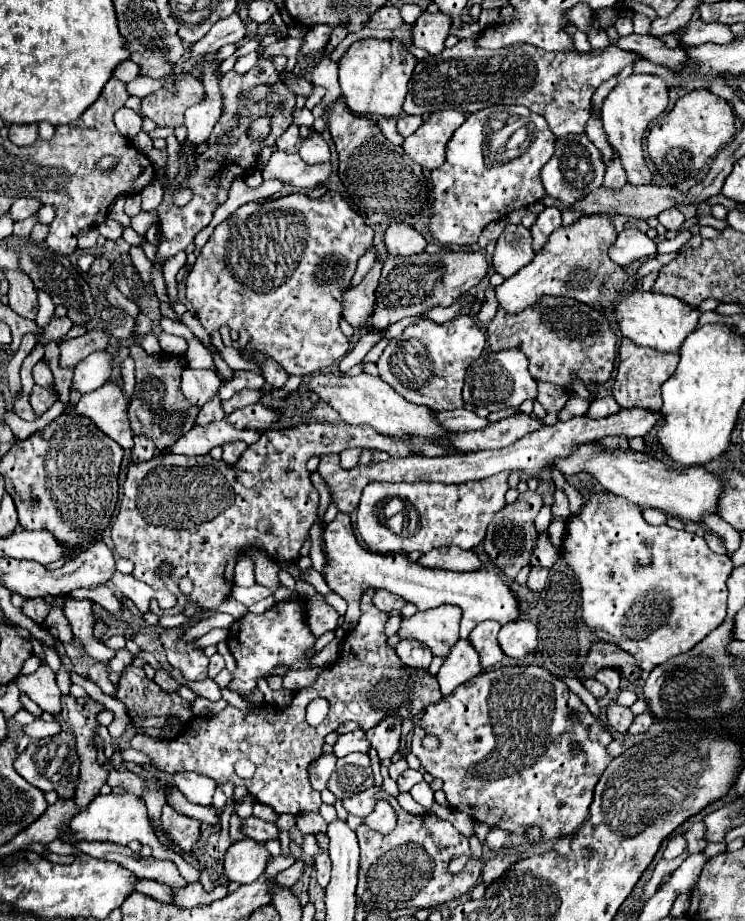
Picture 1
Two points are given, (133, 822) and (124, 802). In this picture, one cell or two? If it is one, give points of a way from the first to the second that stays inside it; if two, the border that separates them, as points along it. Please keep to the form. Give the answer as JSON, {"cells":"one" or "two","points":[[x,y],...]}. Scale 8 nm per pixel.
{"cells":"one","points":[[125,815]]}

